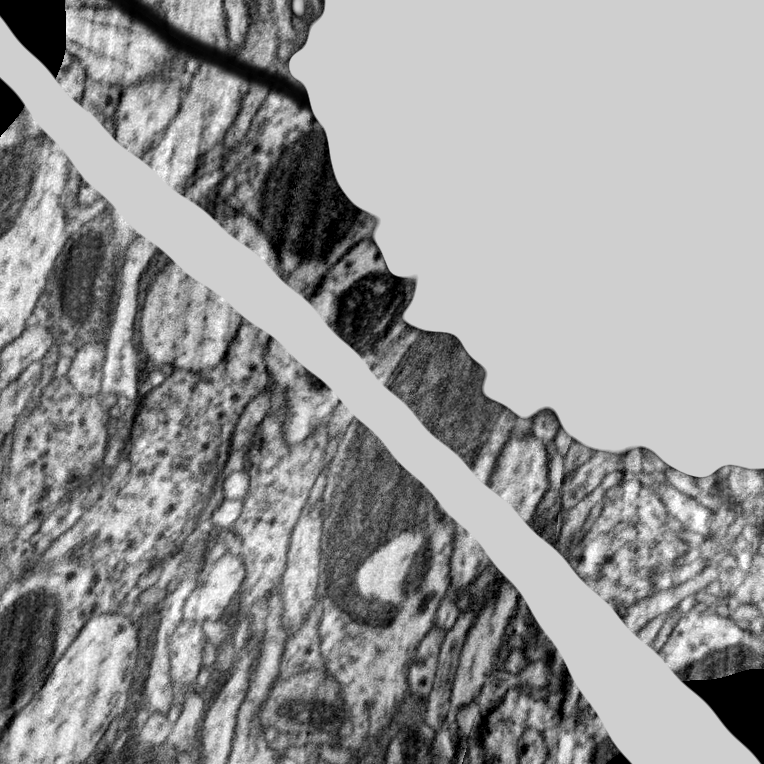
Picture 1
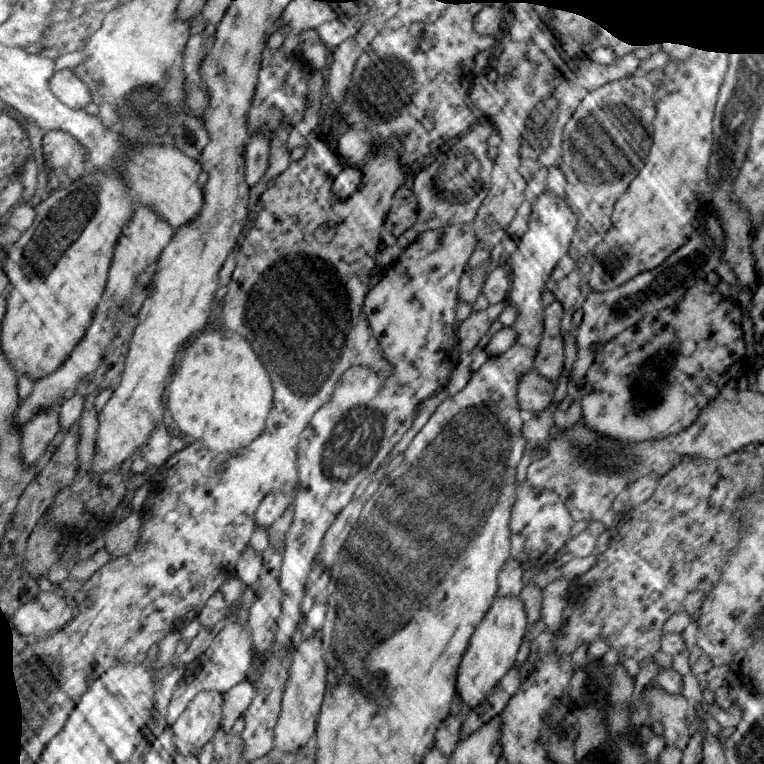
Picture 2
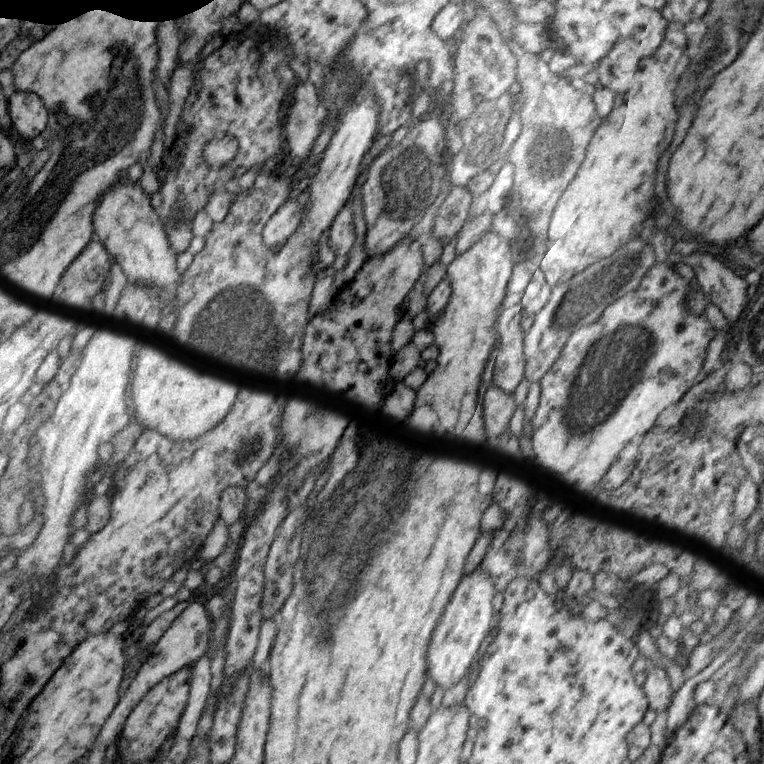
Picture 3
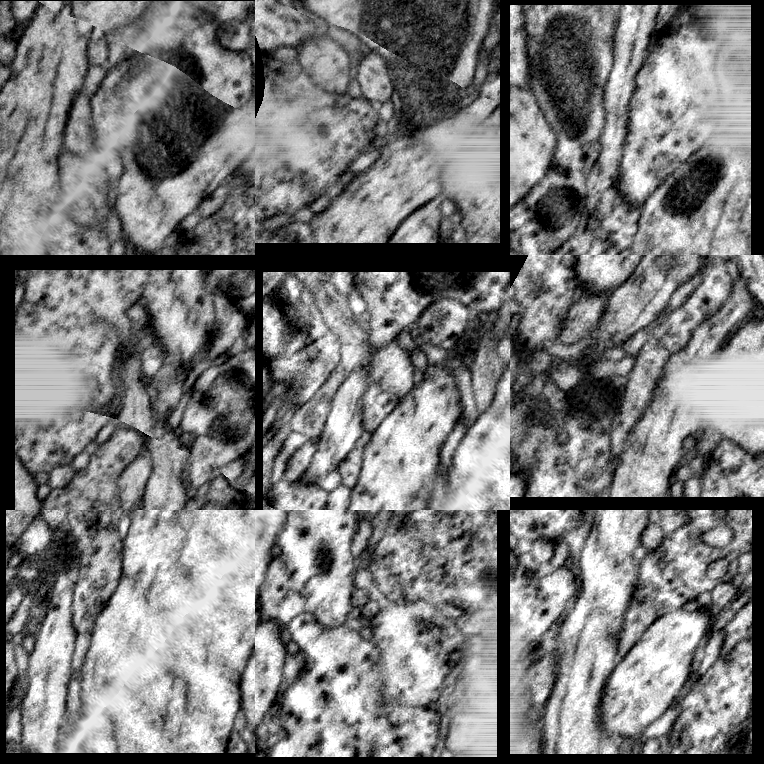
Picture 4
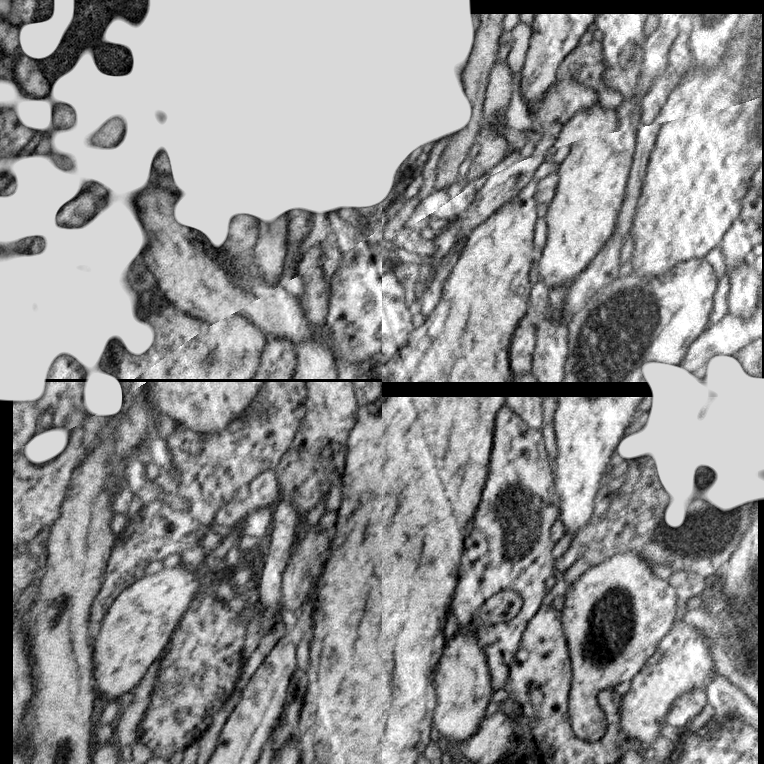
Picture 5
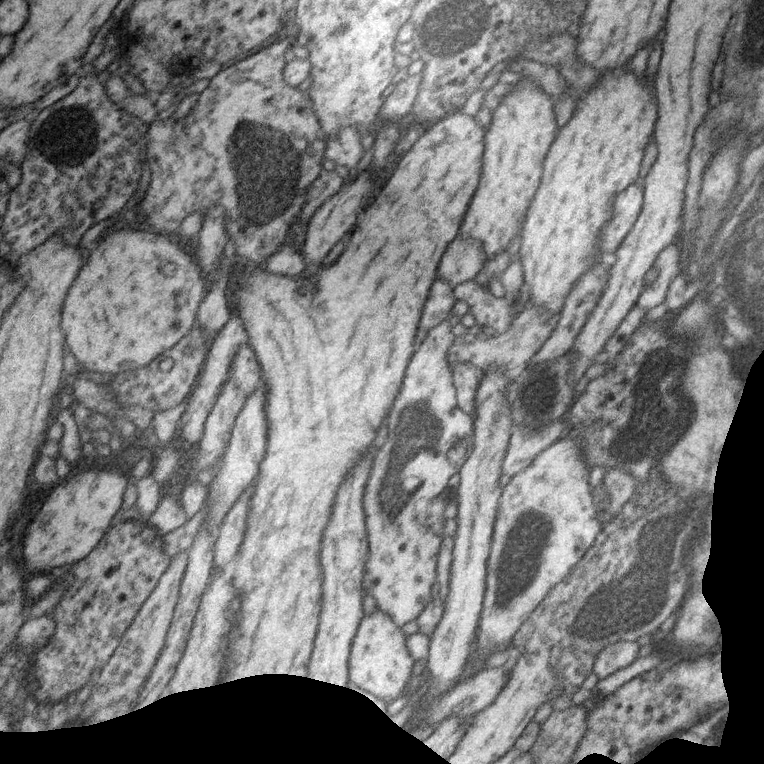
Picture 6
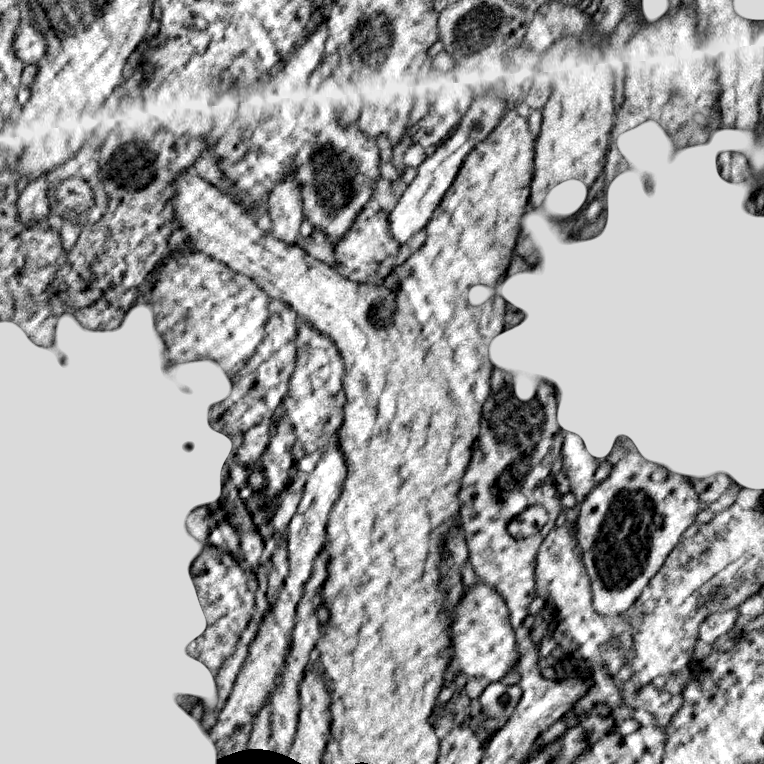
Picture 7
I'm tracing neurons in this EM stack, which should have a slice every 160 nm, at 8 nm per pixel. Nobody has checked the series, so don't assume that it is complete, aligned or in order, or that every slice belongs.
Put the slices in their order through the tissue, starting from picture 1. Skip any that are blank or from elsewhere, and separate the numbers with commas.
1, 2, 3, 4, 5, 7, 6

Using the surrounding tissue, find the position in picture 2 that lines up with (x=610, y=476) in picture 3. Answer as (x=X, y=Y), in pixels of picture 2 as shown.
(x=654, y=480)

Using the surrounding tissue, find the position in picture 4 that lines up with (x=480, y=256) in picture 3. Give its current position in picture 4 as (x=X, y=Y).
(x=292, y=490)

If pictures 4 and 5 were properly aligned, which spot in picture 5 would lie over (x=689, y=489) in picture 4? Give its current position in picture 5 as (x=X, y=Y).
(x=140, y=465)

